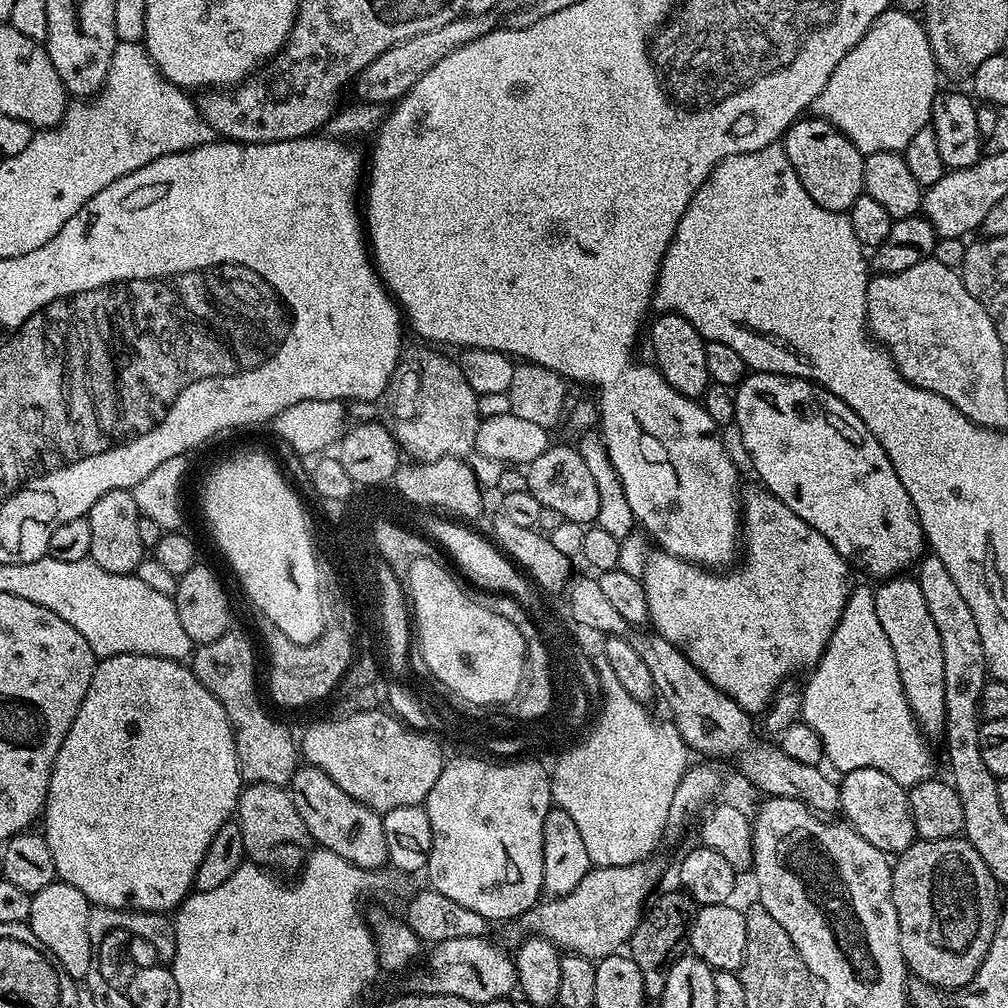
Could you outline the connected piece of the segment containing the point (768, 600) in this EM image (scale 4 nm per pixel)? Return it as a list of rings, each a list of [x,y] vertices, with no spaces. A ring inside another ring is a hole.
[[[767,490],[759,491],[745,491],[742,496],[742,548],[743,551],[744,548],[748,551],[748,557],[745,558],[744,565],[737,572],[728,572],[732,570],[709,571],[707,568],[700,567],[699,564],[690,563],[689,560],[679,560],[677,556],[672,556],[663,550],[657,551],[657,556],[650,557],[648,565],[645,566],[644,572],[642,571],[651,627],[659,636],[666,638],[666,642],[670,642],[680,649],[687,660],[715,688],[722,690],[734,702],[738,702],[738,706],[742,706],[745,712],[749,714],[763,713],[768,705],[776,699],[776,694],[781,691],[783,685],[780,683],[787,676],[792,676],[795,672],[802,671],[803,668],[808,668],[807,670],[815,669],[838,626],[838,622],[842,618],[842,610],[846,606],[850,591],[850,583],[848,584],[850,565],[848,561],[842,558],[842,554],[838,554],[838,550],[834,550],[834,546],[830,542],[826,542],[826,538],[822,538],[822,534],[818,534],[818,530],[814,530],[814,526],[810,526],[810,522],[802,522],[802,518],[798,518],[798,514],[794,514],[794,510],[790,510],[790,506],[783,504],[779,498],[770,494]]]

